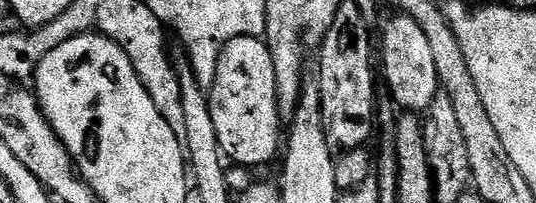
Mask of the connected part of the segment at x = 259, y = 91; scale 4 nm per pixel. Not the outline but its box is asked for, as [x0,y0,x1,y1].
[207,36,283,166]

